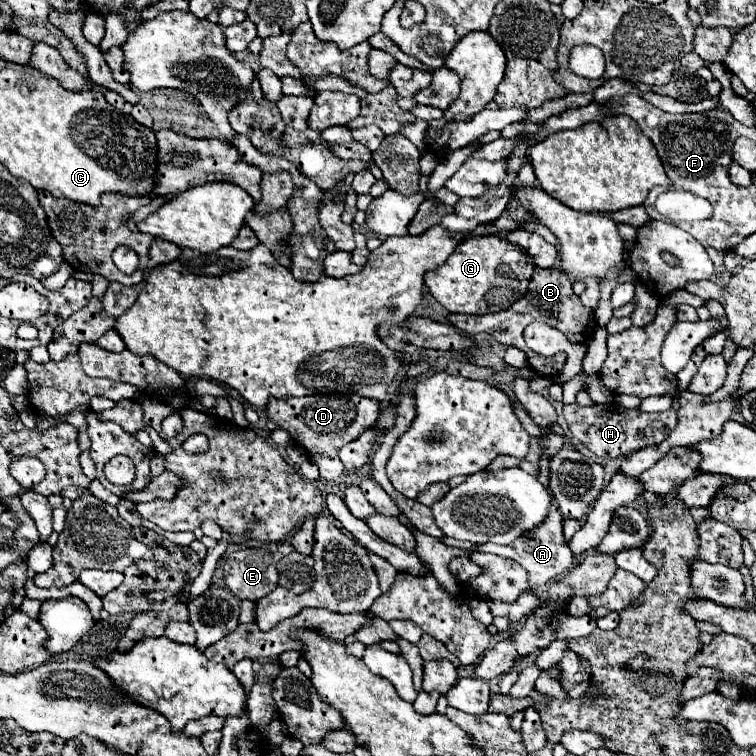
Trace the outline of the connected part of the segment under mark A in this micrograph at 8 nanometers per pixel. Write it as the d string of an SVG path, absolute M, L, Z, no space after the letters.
M552 501L552 511L550 511L548 519L544 521L544 527L536 527L536 531L530 531L528 535L524 535L524 539L516 539L516 543L512 543L512 545L485 543L476 547L476 551L496 553L496 555L510 557L516 563L520 563L528 571L528 583L532 585L532 589L538 589L548 579L552 579L572 567L572 551L562 535L562 515L560 515L560 509L556 507L556 501Z

